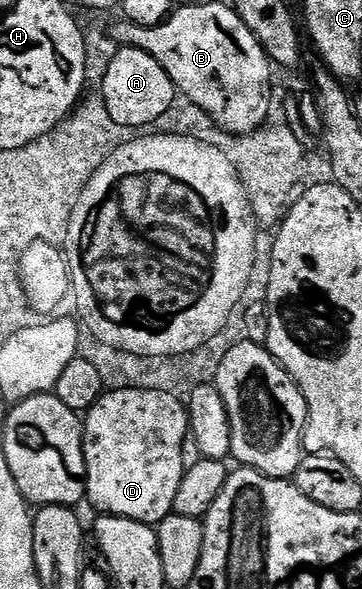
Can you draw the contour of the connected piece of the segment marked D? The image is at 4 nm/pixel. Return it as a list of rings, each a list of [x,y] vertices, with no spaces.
[[[113,390],[107,391],[85,413],[84,427],[82,429],[82,445],[84,446],[84,458],[86,459],[86,500],[94,508],[99,508],[99,513],[107,516],[123,516],[129,520],[135,520],[141,524],[151,526],[158,525],[165,516],[171,515],[176,502],[176,490],[180,490],[180,482],[184,471],[182,464],[182,447],[188,444],[188,408],[179,397],[172,394],[164,394],[160,390]]]

